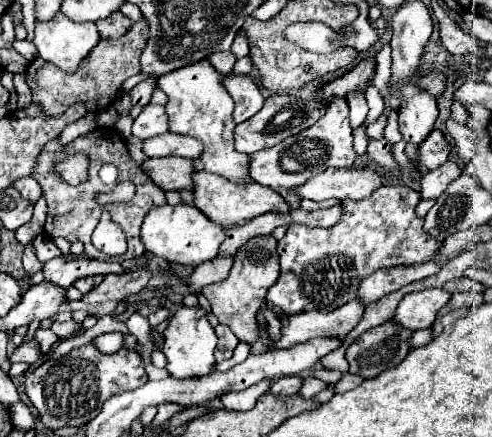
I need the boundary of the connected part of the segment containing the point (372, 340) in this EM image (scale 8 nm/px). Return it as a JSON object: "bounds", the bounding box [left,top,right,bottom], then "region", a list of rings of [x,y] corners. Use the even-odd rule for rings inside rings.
{"bounds":[347,320,413,378],"region":[[[387,320],[381,326],[363,332],[347,348],[349,372],[373,378],[383,370],[401,364],[411,350],[411,336],[413,330],[399,326],[395,320]]]}

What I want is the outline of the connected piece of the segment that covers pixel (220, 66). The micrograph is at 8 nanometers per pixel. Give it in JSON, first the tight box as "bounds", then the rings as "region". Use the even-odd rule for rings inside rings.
{"bounds":[209,52,237,74],"region":[[[219,52],[215,56],[209,56],[209,60],[221,74],[227,74],[227,72],[231,72],[231,68],[233,68],[237,58],[231,52]]]}

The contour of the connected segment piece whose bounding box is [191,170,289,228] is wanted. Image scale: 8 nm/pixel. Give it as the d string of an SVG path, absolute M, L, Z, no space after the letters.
M197 170L193 174L193 204L195 208L199 208L209 220L213 220L215 224L223 226L223 228L231 228L231 226L239 226L247 220L253 220L255 216L261 216L265 212L289 212L287 202L271 188L265 188L257 182L249 182L249 184L235 184L229 180L223 180L223 176L215 176L211 172L205 170Z

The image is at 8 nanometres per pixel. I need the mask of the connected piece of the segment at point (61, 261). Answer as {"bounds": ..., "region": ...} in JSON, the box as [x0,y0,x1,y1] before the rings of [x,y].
{"bounds":[43,256,123,288],"region":[[[59,256],[43,266],[45,280],[57,284],[61,288],[69,288],[75,280],[87,276],[107,276],[107,274],[123,274],[123,266],[119,262],[103,262],[87,256]]]}

